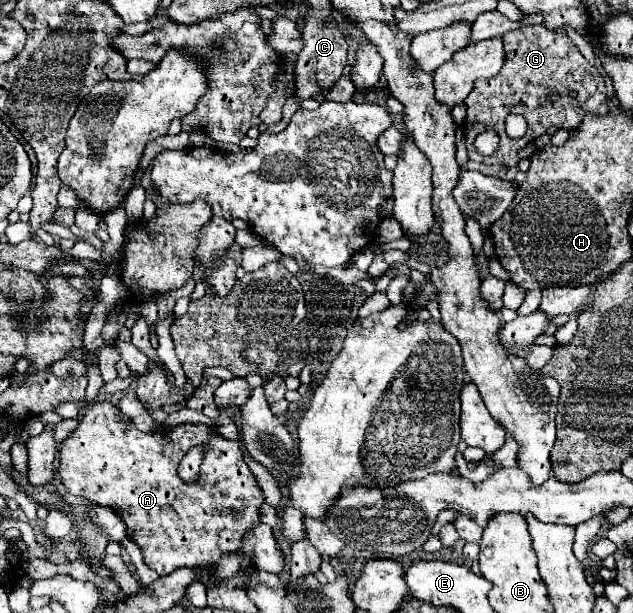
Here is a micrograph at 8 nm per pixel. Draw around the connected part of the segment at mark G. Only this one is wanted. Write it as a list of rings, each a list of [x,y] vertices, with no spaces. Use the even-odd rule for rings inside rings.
[[[544,25],[520,27],[516,31],[504,33],[500,39],[506,51],[506,59],[500,73],[492,79],[476,81],[472,93],[464,101],[468,109],[464,121],[464,137],[470,159],[482,161],[486,165],[506,163],[508,167],[512,167],[516,151],[526,147],[536,137],[544,135],[548,127],[554,125],[556,129],[572,131],[582,125],[586,113],[608,113],[606,87],[602,75],[582,57],[582,53],[570,41],[564,29],[548,31]],[[510,113],[520,113],[528,123],[528,131],[520,139],[510,139],[504,131],[504,119]],[[486,129],[494,129],[500,135],[500,149],[490,157],[472,151],[474,137]]]

